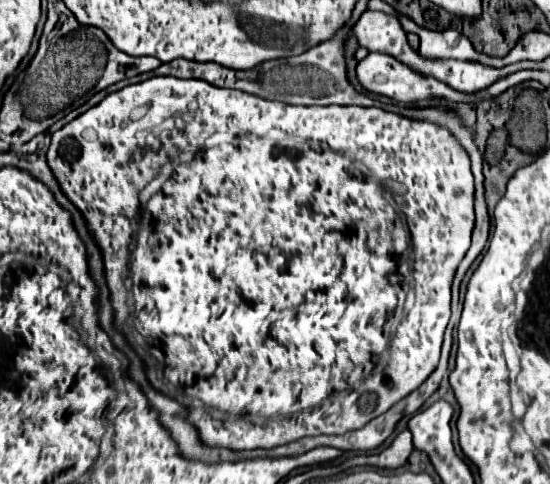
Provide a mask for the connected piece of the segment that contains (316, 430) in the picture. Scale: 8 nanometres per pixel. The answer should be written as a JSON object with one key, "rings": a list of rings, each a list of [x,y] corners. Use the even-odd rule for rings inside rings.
{"rings":[[[354,16],[332,40],[328,40],[328,42],[322,42],[322,44],[318,44],[318,46],[314,46],[314,48],[310,48],[308,52],[304,52],[302,56],[294,56],[294,58],[282,58],[282,60],[270,60],[270,62],[264,62],[264,64],[260,64],[260,66],[256,66],[256,68],[252,68],[252,70],[228,70],[228,68],[224,68],[224,66],[220,66],[220,64],[216,64],[216,62],[198,62],[198,76],[202,76],[202,80],[206,80],[206,82],[202,82],[202,80],[182,80],[182,78],[176,78],[176,76],[154,76],[154,78],[150,78],[150,80],[144,80],[144,82],[140,82],[140,84],[134,84],[134,86],[126,86],[124,90],[118,90],[118,92],[112,92],[112,94],[108,94],[100,104],[96,104],[96,106],[92,106],[90,110],[86,110],[84,114],[80,114],[78,118],[74,118],[72,122],[68,122],[64,128],[60,128],[60,130],[56,130],[54,134],[52,134],[52,142],[50,142],[50,148],[48,148],[48,152],[46,152],[46,162],[48,162],[48,166],[50,166],[50,170],[52,170],[52,174],[54,174],[54,178],[56,178],[56,182],[60,184],[60,190],[64,192],[64,196],[82,212],[82,216],[84,216],[84,222],[86,222],[86,228],[88,228],[88,232],[92,234],[92,238],[94,238],[94,242],[96,242],[96,246],[100,248],[100,254],[102,254],[102,260],[104,260],[104,274],[106,274],[106,284],[108,284],[108,290],[110,291],[110,302],[114,309],[115,315],[115,323],[117,322],[119,330],[121,330],[128,342],[132,345],[134,349],[137,347],[137,354],[143,360],[145,373],[147,378],[150,379],[150,383],[154,386],[155,389],[166,392],[164,394],[174,398],[174,388],[175,388],[175,398],[179,403],[186,404],[186,402],[190,402],[192,404],[192,400],[200,400],[202,402],[202,406],[206,406],[206,408],[198,408],[198,414],[188,414],[188,420],[190,420],[190,424],[194,424],[194,428],[198,430],[198,434],[196,434],[196,430],[184,420],[186,418],[186,408],[184,406],[180,406],[178,402],[174,402],[172,398],[166,398],[164,394],[160,394],[160,392],[156,392],[152,386],[146,386],[146,388],[142,388],[142,392],[144,392],[144,396],[148,398],[148,404],[150,404],[150,408],[152,410],[156,410],[158,412],[158,420],[160,420],[160,424],[164,426],[166,424],[166,430],[170,430],[170,436],[172,436],[172,440],[174,440],[174,444],[178,446],[178,452],[180,452],[180,456],[184,456],[186,460],[196,460],[196,462],[204,462],[204,464],[216,464],[216,462],[240,462],[240,460],[250,460],[250,458],[266,458],[266,456],[298,456],[298,454],[304,454],[304,452],[308,452],[308,450],[312,450],[312,448],[318,448],[318,446],[334,446],[334,448],[340,448],[340,450],[356,450],[356,452],[366,452],[366,450],[374,450],[374,448],[378,448],[392,432],[394,432],[394,428],[396,428],[396,424],[406,416],[406,414],[412,414],[412,412],[416,412],[436,390],[438,390],[438,386],[440,386],[440,380],[442,380],[442,370],[438,368],[436,370],[436,366],[438,366],[438,358],[440,358],[440,346],[442,346],[442,336],[444,336],[444,330],[446,330],[446,324],[448,324],[448,318],[450,318],[450,286],[452,286],[452,300],[456,302],[458,300],[458,286],[460,286],[460,282],[462,282],[462,278],[464,278],[464,274],[466,274],[466,270],[470,268],[470,264],[474,262],[474,258],[484,250],[484,246],[486,246],[486,242],[488,242],[488,230],[490,230],[490,216],[488,216],[488,206],[486,206],[486,198],[484,198],[484,176],[482,176],[482,164],[484,164],[484,160],[482,160],[482,154],[480,154],[480,150],[476,148],[476,144],[474,144],[474,134],[462,124],[462,120],[452,112],[452,110],[448,110],[448,108],[444,108],[444,106],[436,106],[436,108],[414,108],[414,106],[406,106],[404,108],[404,112],[400,112],[396,106],[390,106],[390,104],[382,104],[382,102],[378,102],[378,100],[372,100],[370,96],[366,96],[366,94],[362,94],[362,92],[356,92],[354,90],[354,86],[348,82],[348,76],[346,76],[346,60],[344,60],[344,42],[346,42],[346,36],[348,36],[348,32],[352,30],[352,26],[356,24],[356,18],[358,16]],[[188,106],[196,106],[196,110],[194,110],[194,118],[192,118],[192,126],[204,126],[204,130],[212,130],[212,128],[218,128],[218,126],[236,126],[236,132],[240,132],[239,136],[228,136],[225,132],[218,132],[219,137],[224,138],[224,142],[220,145],[216,146],[216,148],[205,148],[205,142],[200,142],[200,146],[196,148],[196,150],[180,150],[170,162],[180,162],[180,159],[177,159],[182,152],[191,152],[194,155],[194,160],[190,160],[190,162],[182,162],[182,164],[178,164],[176,168],[174,168],[174,172],[172,172],[172,176],[164,182],[164,186],[148,200],[148,212],[146,214],[142,214],[142,220],[140,220],[140,228],[138,228],[138,232],[136,232],[136,242],[134,242],[134,246],[130,246],[130,250],[128,250],[128,244],[132,242],[132,234],[134,234],[134,220],[136,220],[136,214],[138,214],[138,198],[136,198],[136,194],[142,190],[142,186],[150,180],[150,170],[146,170],[146,168],[132,168],[132,154],[134,154],[134,150],[140,146],[138,144],[138,140],[136,140],[136,132],[140,132],[140,130],[146,130],[146,128],[152,128],[152,126],[158,126],[158,124],[162,124],[166,118],[170,118],[174,112],[182,112],[182,110],[188,110]],[[446,128],[460,140],[456,140]],[[474,178],[476,178],[476,226],[474,226]],[[378,182],[382,182],[384,186],[388,186],[388,190],[390,190],[390,194],[392,194],[392,198],[394,198],[394,204],[396,204],[396,208],[390,204],[390,200],[386,198],[388,194],[386,194],[386,190],[384,190],[384,186],[382,184],[378,184]],[[410,228],[410,236],[412,236],[412,246],[414,246],[414,254],[412,252],[412,256],[414,259],[414,278],[412,274],[412,268],[410,267],[410,263],[408,262],[408,248],[409,248],[409,235],[406,230]],[[126,252],[130,252],[130,264],[128,264],[128,272],[130,272],[130,278],[132,278],[132,296],[134,296],[134,307],[131,301],[131,294],[129,290],[124,288],[124,278],[126,278]],[[132,314],[136,314],[136,320],[129,320]],[[206,410],[220,410],[220,412],[224,412],[224,414],[228,414],[228,418],[226,420],[214,420],[212,418],[212,414],[208,414]]]}

